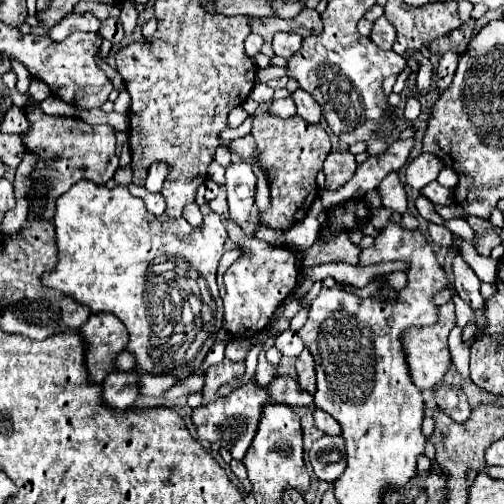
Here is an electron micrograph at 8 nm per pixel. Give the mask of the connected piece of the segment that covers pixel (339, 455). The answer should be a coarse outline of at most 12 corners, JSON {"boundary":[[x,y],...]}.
{"boundary":[[323,435],[309,451],[315,475],[327,483],[343,475],[343,437]]}

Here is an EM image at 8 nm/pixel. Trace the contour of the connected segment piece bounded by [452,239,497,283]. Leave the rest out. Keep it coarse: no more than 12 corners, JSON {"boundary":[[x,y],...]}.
{"boundary":[[453,241],[463,259],[483,283],[495,283],[497,261],[481,257],[469,241]]}

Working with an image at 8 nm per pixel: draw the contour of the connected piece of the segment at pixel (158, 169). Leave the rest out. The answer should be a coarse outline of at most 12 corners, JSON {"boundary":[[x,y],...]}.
{"boundary":[[155,163],[149,169],[145,189],[159,193],[167,167]]}

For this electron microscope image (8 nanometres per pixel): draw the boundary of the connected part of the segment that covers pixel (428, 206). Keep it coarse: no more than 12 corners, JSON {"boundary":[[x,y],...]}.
{"boundary":[[423,195],[415,199],[415,207],[423,219],[443,223],[435,213],[433,203]]}

